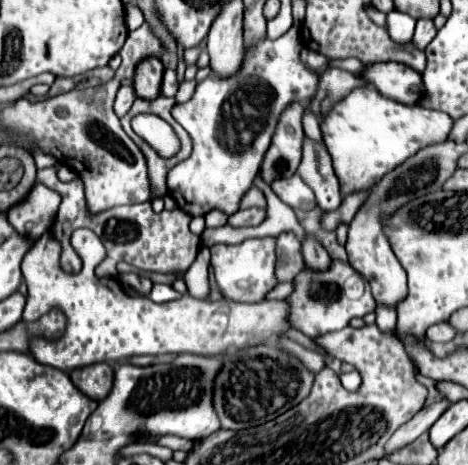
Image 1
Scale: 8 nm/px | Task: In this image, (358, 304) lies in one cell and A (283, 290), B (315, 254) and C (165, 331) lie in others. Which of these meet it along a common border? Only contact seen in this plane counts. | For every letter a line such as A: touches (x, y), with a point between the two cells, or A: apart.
A: touches (293, 291)
B: touches (319, 271)
C: touches (289, 312)

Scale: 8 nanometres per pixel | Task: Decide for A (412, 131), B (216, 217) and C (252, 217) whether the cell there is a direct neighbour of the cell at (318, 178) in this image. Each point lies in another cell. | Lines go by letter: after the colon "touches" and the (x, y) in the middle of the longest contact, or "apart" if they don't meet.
A: touches (334, 170)
B: apart
C: apart

